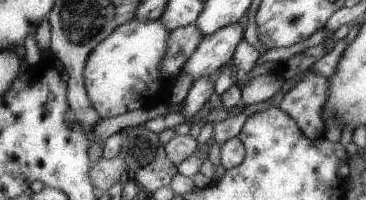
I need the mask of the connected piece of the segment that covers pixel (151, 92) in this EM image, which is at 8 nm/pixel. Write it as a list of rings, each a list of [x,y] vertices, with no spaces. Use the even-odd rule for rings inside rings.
[[[160,18],[149,22],[131,19],[118,26],[91,51],[84,66],[84,82],[87,96],[101,119],[168,104],[176,78],[167,79],[160,71],[160,62],[167,56],[169,33]]]

